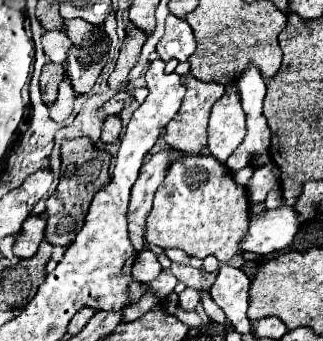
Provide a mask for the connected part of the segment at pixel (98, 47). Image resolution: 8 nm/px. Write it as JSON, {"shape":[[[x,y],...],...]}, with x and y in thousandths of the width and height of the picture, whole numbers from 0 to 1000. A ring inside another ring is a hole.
{"shape":[[[254,53],[204,65],[204,100],[223,117],[204,176],[204,217],[241,276],[279,270],[310,205],[334,182],[341,117],[310,76],[272,70]]]}

